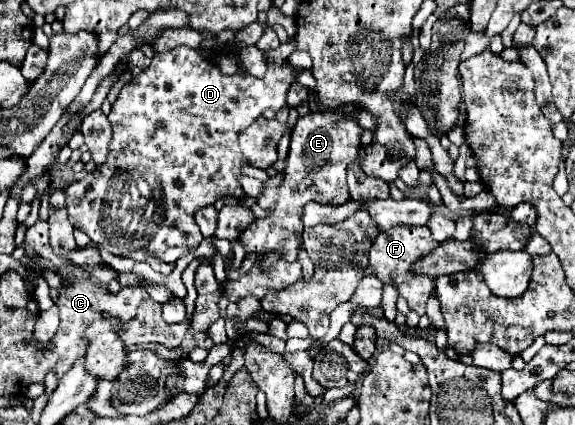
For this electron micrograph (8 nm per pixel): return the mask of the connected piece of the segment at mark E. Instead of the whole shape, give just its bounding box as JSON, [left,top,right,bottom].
[238,105,362,263]

